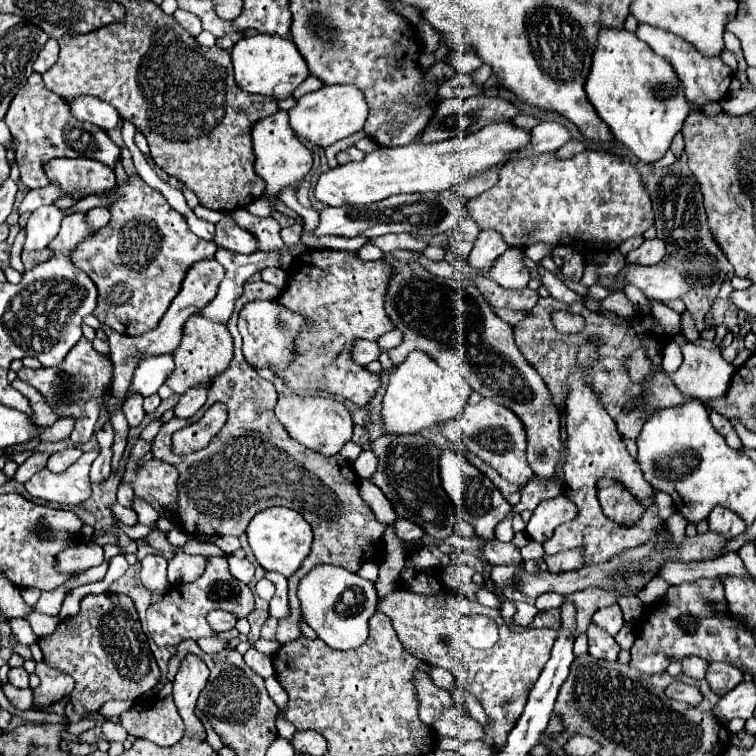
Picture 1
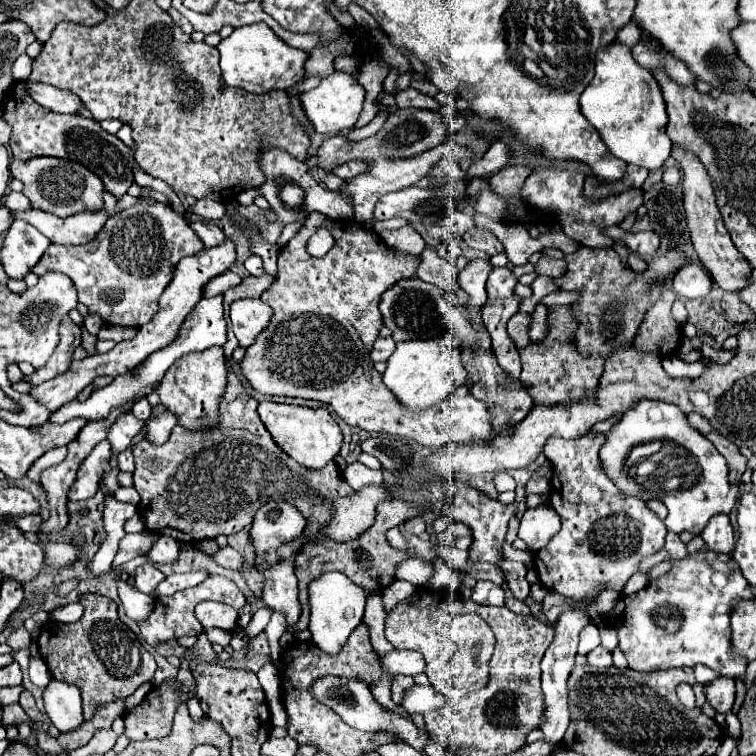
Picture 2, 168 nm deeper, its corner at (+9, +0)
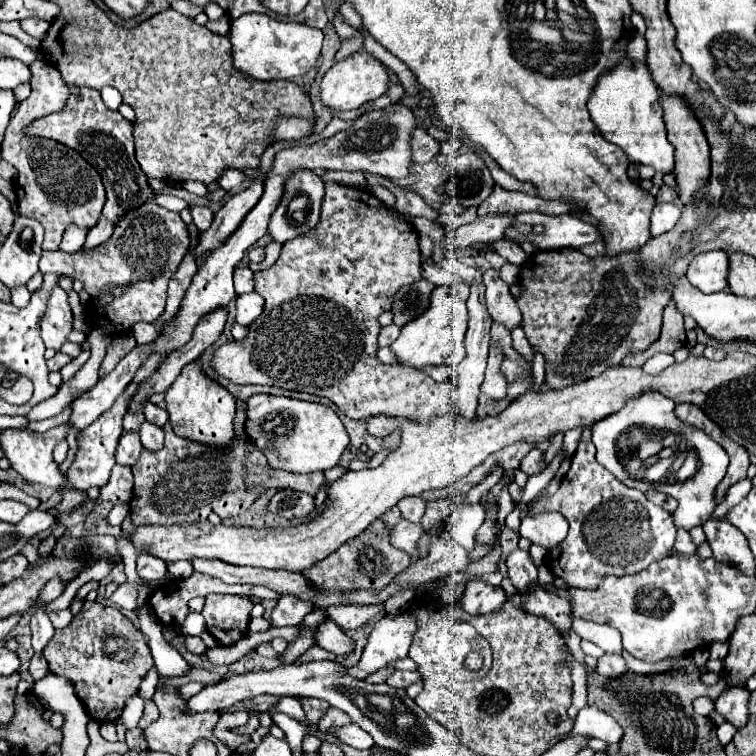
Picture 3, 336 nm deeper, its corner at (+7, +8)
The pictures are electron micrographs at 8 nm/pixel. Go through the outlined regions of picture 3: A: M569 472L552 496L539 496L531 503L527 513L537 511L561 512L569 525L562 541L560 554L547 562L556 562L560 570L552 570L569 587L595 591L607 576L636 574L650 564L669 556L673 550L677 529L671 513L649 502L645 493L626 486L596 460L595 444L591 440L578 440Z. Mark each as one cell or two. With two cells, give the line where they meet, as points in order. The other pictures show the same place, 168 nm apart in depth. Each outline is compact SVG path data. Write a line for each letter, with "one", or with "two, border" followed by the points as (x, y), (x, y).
A: one

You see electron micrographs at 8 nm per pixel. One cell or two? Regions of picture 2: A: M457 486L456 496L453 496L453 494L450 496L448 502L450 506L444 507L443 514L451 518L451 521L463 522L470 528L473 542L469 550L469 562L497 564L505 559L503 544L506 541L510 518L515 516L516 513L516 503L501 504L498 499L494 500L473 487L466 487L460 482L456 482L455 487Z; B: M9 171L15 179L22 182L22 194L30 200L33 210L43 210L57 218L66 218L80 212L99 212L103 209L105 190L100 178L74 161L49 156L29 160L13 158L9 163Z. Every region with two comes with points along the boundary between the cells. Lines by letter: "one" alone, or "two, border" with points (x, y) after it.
A: one
B: one

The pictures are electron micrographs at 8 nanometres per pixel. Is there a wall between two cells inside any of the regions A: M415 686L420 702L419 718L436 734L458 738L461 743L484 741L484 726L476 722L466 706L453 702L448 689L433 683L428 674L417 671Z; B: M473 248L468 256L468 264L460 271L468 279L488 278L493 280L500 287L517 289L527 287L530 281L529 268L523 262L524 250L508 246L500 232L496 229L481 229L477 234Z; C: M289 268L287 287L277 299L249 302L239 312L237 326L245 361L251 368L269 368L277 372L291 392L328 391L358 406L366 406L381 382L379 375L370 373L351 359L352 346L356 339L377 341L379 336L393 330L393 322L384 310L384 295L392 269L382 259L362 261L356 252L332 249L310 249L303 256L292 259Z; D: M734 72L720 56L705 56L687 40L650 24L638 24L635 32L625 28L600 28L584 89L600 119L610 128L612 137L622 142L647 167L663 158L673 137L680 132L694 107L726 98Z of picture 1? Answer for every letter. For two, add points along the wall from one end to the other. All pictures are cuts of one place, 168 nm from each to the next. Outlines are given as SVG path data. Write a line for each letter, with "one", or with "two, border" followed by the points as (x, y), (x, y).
A: two, border (468, 715), (459, 707), (450, 706), (431, 724), (432, 726)
B: two, border (509, 246), (486, 270), (468, 264)
C: two, border (277, 299), (284, 306), (298, 311), (307, 321), (296, 339), (295, 359), (277, 372)
D: two, border (634, 34), (671, 65), (683, 86), (683, 95), (693, 107)

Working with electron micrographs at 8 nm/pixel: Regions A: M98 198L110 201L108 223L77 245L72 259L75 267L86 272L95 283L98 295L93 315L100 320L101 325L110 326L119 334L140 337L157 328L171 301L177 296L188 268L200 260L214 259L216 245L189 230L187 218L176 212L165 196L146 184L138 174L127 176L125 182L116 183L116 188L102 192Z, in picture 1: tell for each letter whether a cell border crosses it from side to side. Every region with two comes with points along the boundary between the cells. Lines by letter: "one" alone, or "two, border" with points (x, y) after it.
A: one

